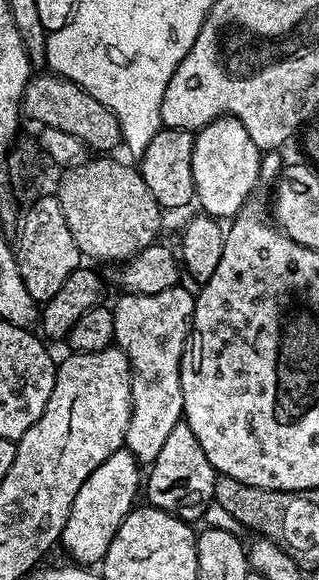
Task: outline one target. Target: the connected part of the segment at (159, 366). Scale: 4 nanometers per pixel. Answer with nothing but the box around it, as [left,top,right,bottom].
[112,287,196,463]

